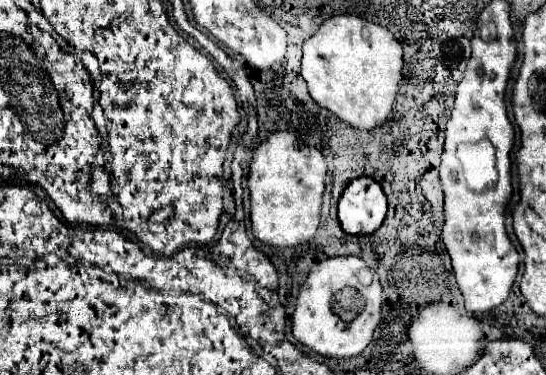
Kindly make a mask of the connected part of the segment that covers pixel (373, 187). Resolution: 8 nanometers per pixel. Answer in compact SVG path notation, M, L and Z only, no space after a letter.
M371 177L353 179L339 199L339 223L345 233L375 233L387 215L387 197Z

